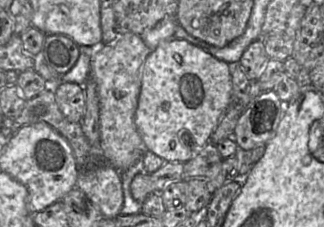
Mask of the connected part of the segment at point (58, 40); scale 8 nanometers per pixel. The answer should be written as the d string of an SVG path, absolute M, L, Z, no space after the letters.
M53 34L45 37L42 55L45 62L60 75L64 75L75 65L79 52L79 45L66 35Z

